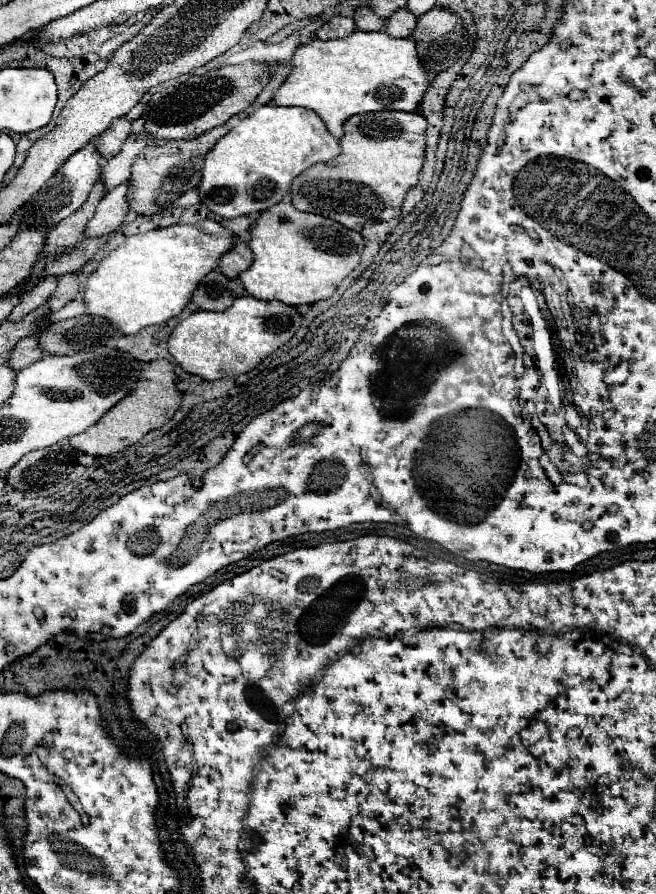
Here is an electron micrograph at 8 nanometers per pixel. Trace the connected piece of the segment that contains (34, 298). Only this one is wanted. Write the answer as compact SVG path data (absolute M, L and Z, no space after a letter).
M51 276L49 280L47 280L47 278L41 280L33 290L29 290L29 292L25 292L25 294L21 296L19 304L13 308L13 312L9 314L7 320L11 320L11 322L21 320L23 316L27 316L29 312L33 312L35 308L43 306L43 304L47 302L47 298L53 294L55 286L57 286L57 278L53 278L53 276Z

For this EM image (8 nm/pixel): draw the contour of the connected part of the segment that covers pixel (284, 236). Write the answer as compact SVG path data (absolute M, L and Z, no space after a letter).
M279 202L267 208L267 212L261 212L249 234L253 262L239 274L245 292L259 300L279 300L291 306L329 298L339 282L359 264L363 252L363 248L359 248L359 232L353 232L335 220L299 212L291 202Z

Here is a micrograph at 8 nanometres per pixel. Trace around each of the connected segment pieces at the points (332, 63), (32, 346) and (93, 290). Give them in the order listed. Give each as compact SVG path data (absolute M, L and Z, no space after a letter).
M355 30L351 36L339 38L339 40L311 40L309 44L301 44L291 58L291 70L289 76L283 80L283 84L277 88L271 104L273 106L301 106L317 112L323 118L323 124L327 130L335 136L343 136L343 122L349 116L365 114L365 112L377 112L377 110L403 110L403 112L415 112L431 76L423 70L417 52L415 42L411 38L391 38L383 30L379 32L361 32Z
M23 338L19 340L19 344L11 350L11 356L7 358L7 364L11 364L13 370L23 370L29 364L37 362L43 358L43 352L37 346L35 338Z
M205 220L199 226L169 226L151 230L145 234L129 236L119 248L111 250L95 268L95 272L89 276L87 284L83 286L83 304L89 316L101 316L107 322L111 322L119 334L129 336L137 334L139 330L167 322L169 318L175 318L189 302L195 286L201 282L201 278L219 266L221 254L225 254L233 246L233 234L223 228L215 220Z

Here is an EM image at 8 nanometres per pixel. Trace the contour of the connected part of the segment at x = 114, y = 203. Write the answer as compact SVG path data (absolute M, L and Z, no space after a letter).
M123 182L105 194L105 198L97 206L95 216L87 222L87 228L85 228L87 238L109 236L111 232L115 232L121 226L121 222L127 216L127 202L125 202L127 186L129 184Z

